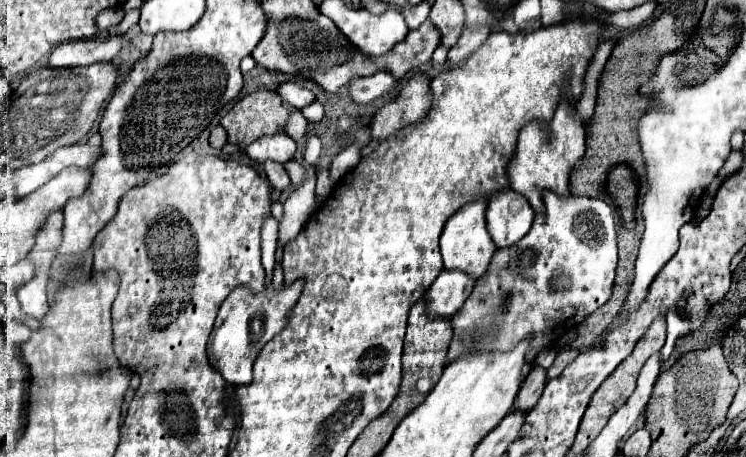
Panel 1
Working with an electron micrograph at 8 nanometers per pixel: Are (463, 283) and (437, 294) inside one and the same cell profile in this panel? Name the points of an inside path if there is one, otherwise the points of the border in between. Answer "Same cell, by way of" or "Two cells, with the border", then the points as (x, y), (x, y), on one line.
Same cell, by way of (446, 284)

